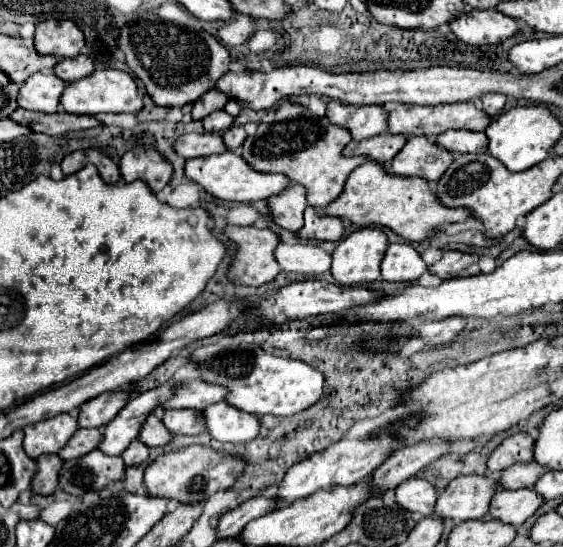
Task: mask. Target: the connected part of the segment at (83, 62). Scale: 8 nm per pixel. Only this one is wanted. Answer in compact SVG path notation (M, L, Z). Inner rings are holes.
M79 55L79 57L73 57L73 59L61 59L55 65L53 73L59 79L71 83L71 81L77 81L77 79L91 75L93 73L93 61L87 55Z

